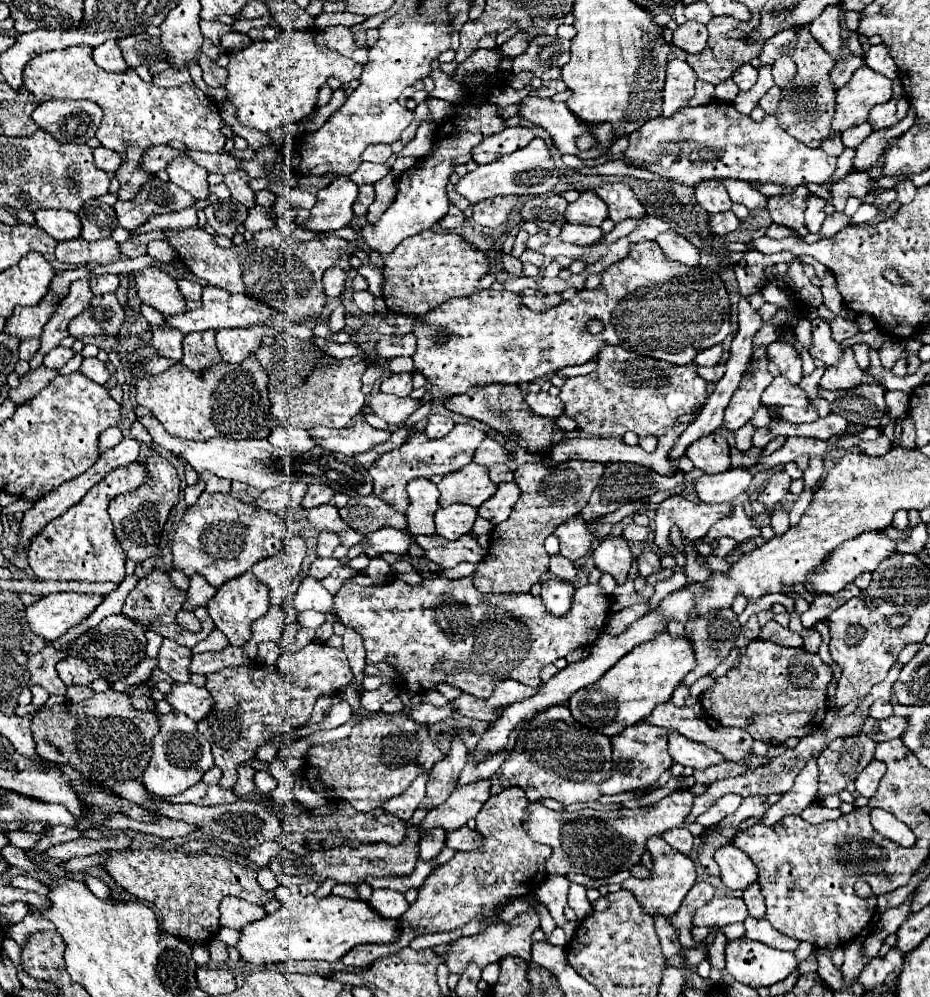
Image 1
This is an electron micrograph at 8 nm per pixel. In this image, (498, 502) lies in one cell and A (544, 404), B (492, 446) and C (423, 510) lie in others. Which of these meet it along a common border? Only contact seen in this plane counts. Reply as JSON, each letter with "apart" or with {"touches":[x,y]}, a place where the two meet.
{"A":"apart","B":"apart","C":"apart"}

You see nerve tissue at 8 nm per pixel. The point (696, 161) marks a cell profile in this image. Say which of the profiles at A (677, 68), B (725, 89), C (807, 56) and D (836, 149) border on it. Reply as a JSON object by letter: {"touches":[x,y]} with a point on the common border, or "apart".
{"A":{"touches":[674,113]},"B":{"touches":[724,101]},"C":{"touches":[793,136]},"D":{"touches":[828,153]}}

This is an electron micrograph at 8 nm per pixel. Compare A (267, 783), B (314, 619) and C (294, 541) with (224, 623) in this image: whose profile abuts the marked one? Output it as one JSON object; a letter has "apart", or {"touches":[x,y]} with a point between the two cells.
{"A":"apart","B":"apart","C":{"touches":[264,586]}}

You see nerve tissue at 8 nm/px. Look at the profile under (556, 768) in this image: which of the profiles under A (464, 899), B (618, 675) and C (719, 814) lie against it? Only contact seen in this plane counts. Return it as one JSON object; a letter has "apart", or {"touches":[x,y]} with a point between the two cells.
{"A":{"touches":[517,787]},"B":{"touches":[585,725]},"C":"apart"}

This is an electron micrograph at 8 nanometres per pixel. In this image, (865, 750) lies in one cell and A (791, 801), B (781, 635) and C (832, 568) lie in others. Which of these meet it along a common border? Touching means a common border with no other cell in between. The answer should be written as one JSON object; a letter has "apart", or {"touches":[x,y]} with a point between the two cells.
{"A":{"touches":[817,776]},"B":"apart","C":"apart"}

